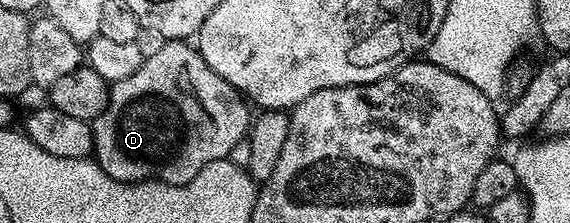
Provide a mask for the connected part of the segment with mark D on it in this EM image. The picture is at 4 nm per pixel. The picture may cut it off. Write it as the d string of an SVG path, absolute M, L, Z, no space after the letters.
M169 39L142 60L135 75L112 82L107 107L91 123L93 152L99 167L111 179L134 181L165 181L169 185L186 185L207 167L207 163L224 161L235 143L246 140L251 124L250 106L227 79L215 75L192 44Z

